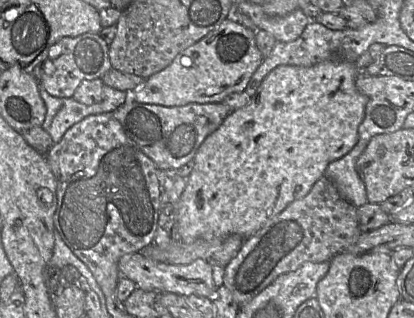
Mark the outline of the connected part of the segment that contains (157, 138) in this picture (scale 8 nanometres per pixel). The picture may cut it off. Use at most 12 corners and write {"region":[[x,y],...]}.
{"region":[[136,102],[112,113],[160,171],[193,160],[230,113],[223,102]]}

